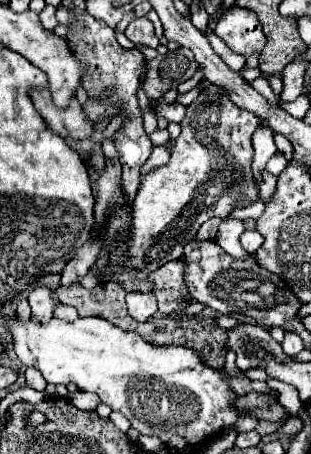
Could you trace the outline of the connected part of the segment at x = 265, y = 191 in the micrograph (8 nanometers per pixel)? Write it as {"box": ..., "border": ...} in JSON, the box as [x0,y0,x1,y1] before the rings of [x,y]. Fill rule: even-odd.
{"box":[258,169,276,201],"border":[[[262,169],[260,179],[258,179],[258,189],[260,189],[260,199],[268,201],[270,193],[274,193],[274,189],[276,189],[276,177],[272,173],[268,173],[266,169]]]}

